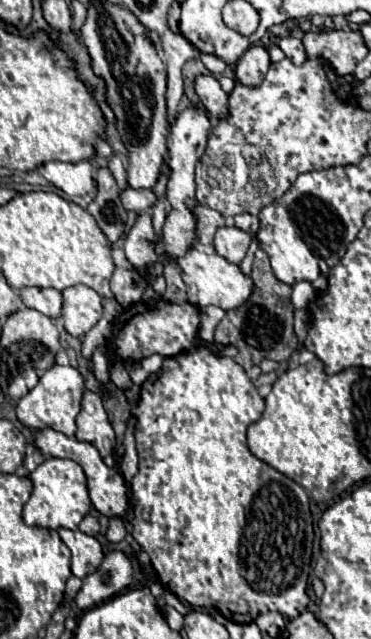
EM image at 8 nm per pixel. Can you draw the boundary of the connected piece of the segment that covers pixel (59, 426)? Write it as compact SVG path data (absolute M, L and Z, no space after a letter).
M53 365L51 369L47 369L41 377L39 383L25 395L19 399L17 403L17 417L23 425L27 425L29 429L55 429L59 433L65 433L67 437L75 437L75 417L81 409L81 397L83 397L83 375L67 365Z

